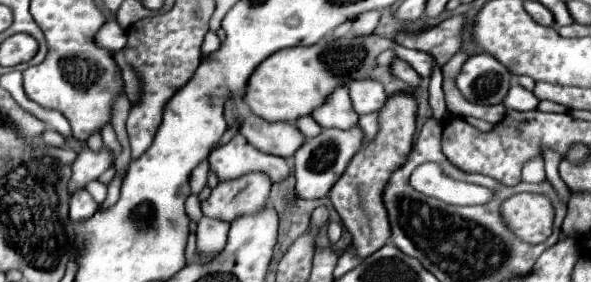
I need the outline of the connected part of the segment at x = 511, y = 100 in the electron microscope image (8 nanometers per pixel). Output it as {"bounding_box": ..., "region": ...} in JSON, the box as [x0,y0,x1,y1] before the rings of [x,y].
{"bounding_box":[503,86,539,110],"region":[[[513,86],[511,90],[509,90],[509,96],[503,100],[503,104],[505,104],[505,108],[507,110],[533,110],[533,108],[537,108],[537,104],[539,104],[539,100],[535,98],[535,94],[533,92],[529,92],[529,90],[525,90],[523,86]]]}

